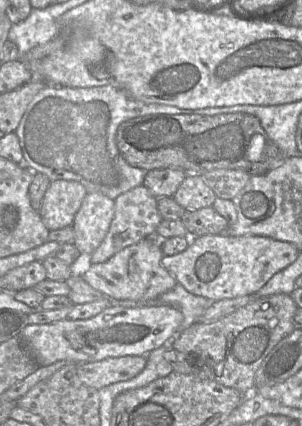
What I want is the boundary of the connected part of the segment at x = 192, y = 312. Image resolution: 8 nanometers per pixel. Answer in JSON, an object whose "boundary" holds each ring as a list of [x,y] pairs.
{"boundary":[[[177,282],[173,289],[160,295],[156,301],[145,304],[145,306],[167,305],[179,310],[184,317],[178,330],[179,333],[194,323],[200,322],[203,314],[213,303],[214,301],[211,299],[189,293]]]}

